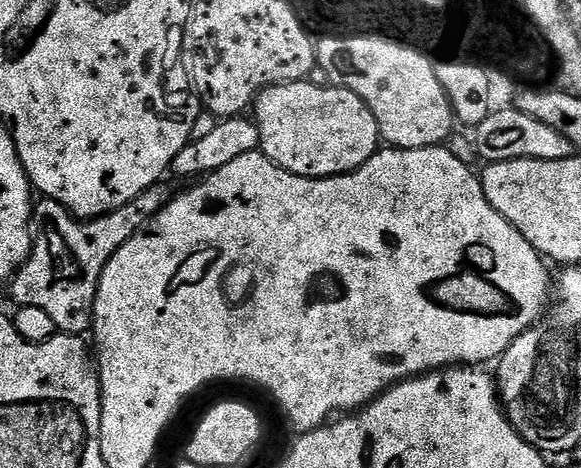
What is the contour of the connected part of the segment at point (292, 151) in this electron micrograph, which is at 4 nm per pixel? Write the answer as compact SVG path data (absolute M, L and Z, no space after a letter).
M308 79L266 87L255 99L252 113L259 129L259 150L262 154L289 172L309 179L346 175L362 167L379 150L382 141L378 122L370 107L346 87L316 86Z

